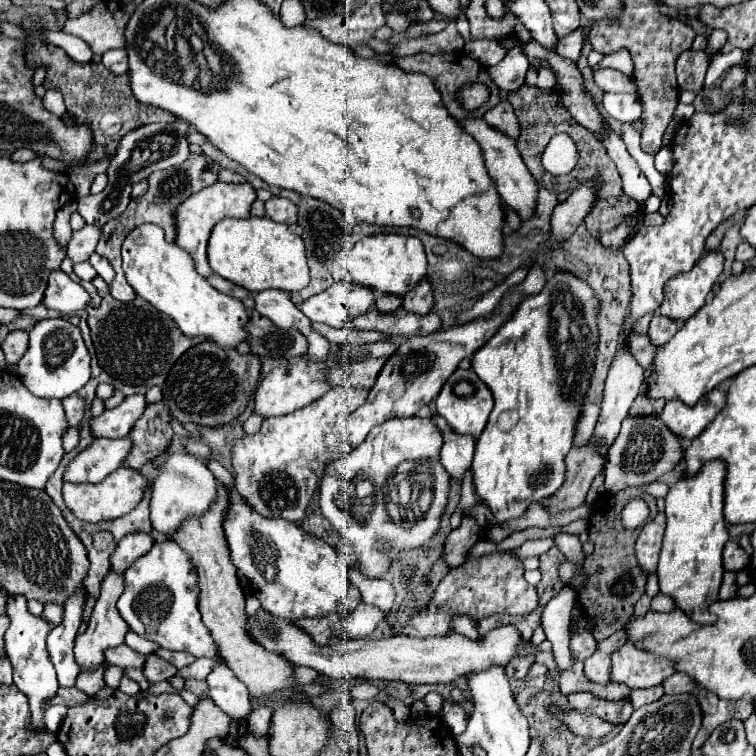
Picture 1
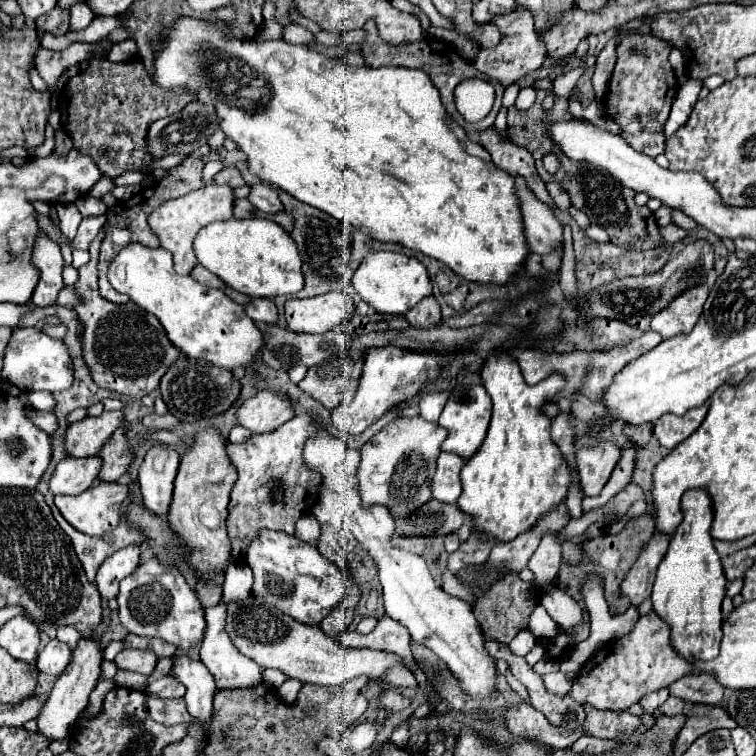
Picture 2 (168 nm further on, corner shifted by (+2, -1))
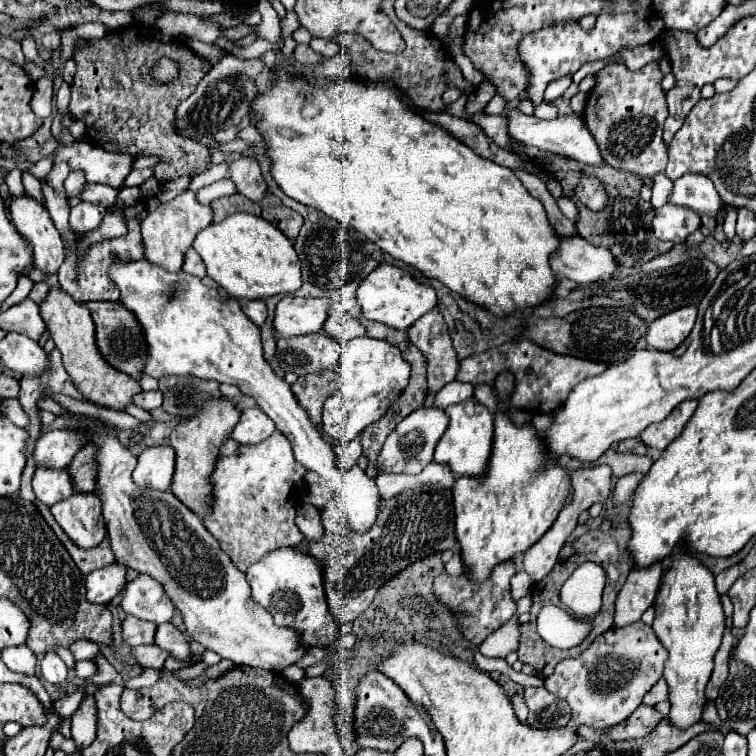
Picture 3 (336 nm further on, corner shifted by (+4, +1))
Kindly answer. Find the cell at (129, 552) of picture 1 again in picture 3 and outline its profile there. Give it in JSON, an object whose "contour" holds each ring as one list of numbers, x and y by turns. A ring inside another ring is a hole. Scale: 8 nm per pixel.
{"contour":[[118,563,112,567,104,567,100,571,92,571,86,575,86,599,96,605,106,605,114,599,120,587,126,583,126,569]]}

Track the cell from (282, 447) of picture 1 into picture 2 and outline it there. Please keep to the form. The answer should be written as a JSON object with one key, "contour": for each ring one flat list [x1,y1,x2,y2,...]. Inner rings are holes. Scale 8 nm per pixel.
{"contour":[[298,411,288,423,266,435,252,435,246,443,226,443,228,457,238,471,236,485,230,495,228,537,232,541,232,559,242,559,242,551,260,529,294,533,296,521,318,503,322,475,308,469,302,459,306,439,316,437,322,421,312,411]]}

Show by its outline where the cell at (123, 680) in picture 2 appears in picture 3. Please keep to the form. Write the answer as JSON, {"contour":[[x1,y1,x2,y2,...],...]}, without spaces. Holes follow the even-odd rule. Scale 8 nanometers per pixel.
{"contour":[[126,615,126,619,122,621,122,631,128,645,150,645,154,643,156,625,150,621,142,621,138,617]]}

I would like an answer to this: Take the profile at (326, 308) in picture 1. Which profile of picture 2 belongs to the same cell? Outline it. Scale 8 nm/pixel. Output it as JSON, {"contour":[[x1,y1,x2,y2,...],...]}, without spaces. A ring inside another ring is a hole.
{"contour":[[342,291,324,293,310,299,290,299,284,303,284,317,290,331,326,333,348,321,356,311,354,299]]}

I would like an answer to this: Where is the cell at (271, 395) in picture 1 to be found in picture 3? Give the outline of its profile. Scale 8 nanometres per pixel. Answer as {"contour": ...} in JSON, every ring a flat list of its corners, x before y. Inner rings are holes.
{"contour":[[260,407,244,409,238,425,234,427,230,439,234,439,238,445,256,445,264,439,268,439,276,431,276,425]]}

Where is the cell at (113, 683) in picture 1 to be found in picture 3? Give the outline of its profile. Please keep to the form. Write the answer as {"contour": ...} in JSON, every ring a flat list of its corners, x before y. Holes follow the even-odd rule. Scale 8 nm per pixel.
{"contour":[[92,695,84,699,88,699,88,707,72,715,72,739,78,749,90,747,96,737,96,703,92,703]]}

